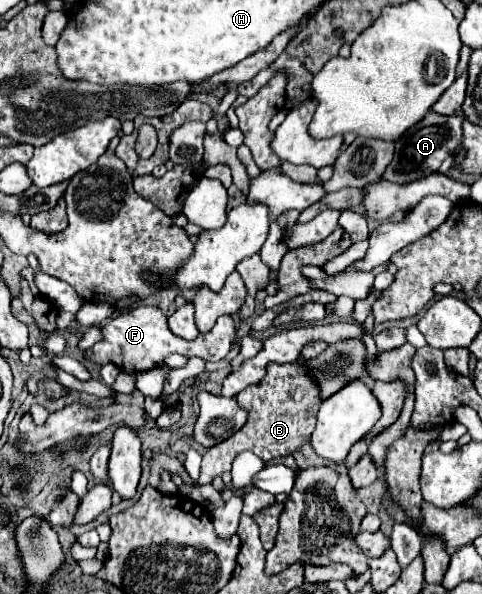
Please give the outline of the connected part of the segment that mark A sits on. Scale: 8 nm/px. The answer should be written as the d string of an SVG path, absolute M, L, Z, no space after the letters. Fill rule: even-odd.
M430 111L422 119L422 123L416 123L414 127L410 127L410 131L406 131L406 135L402 135L402 139L398 139L394 163L390 163L390 167L384 171L382 179L388 179L392 183L410 183L414 179L420 179L424 175L438 171L442 161L458 149L458 145L462 141L462 123L464 121L466 121L464 113L440 115L440 113Z

